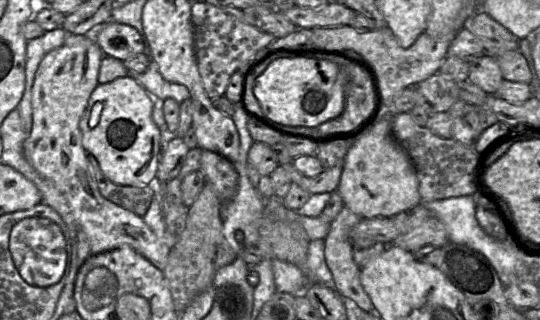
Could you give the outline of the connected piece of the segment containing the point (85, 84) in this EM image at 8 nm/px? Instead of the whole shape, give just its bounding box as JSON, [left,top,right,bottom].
[24,43,170,271]

